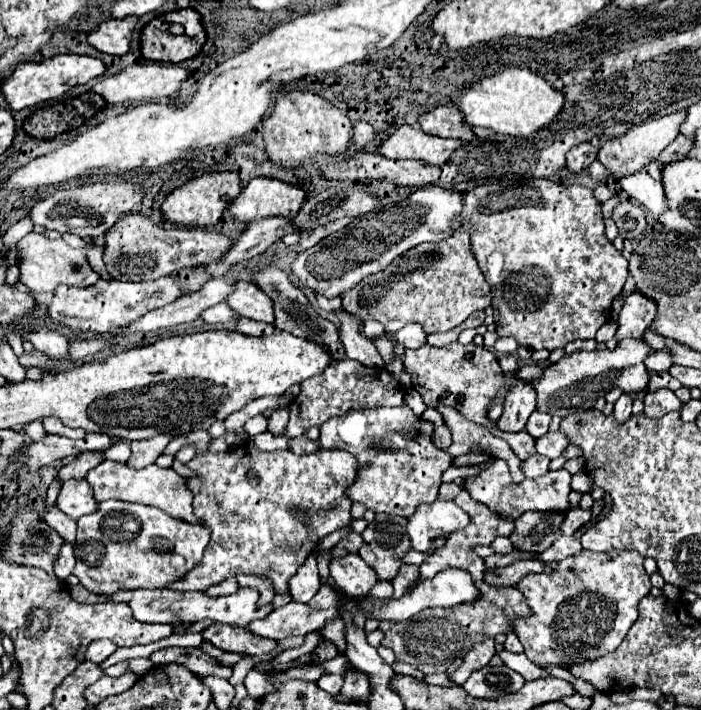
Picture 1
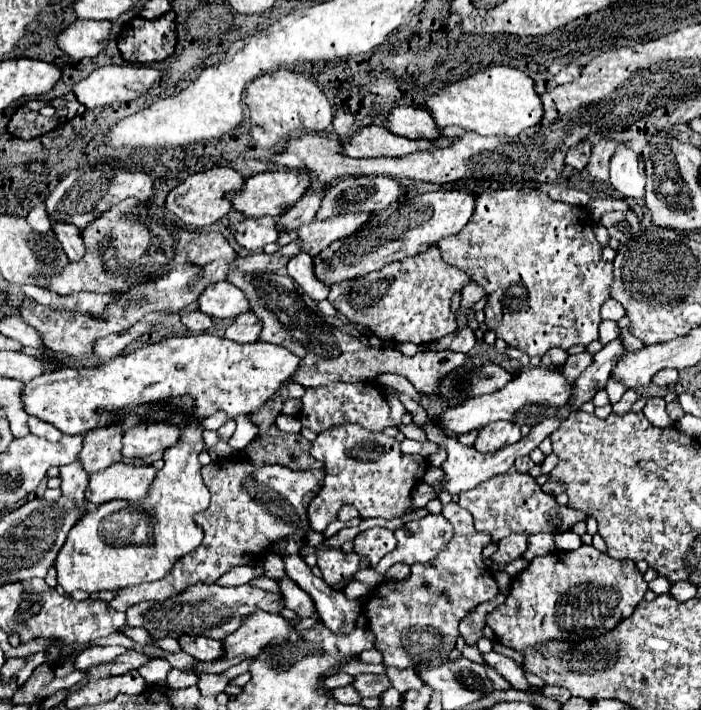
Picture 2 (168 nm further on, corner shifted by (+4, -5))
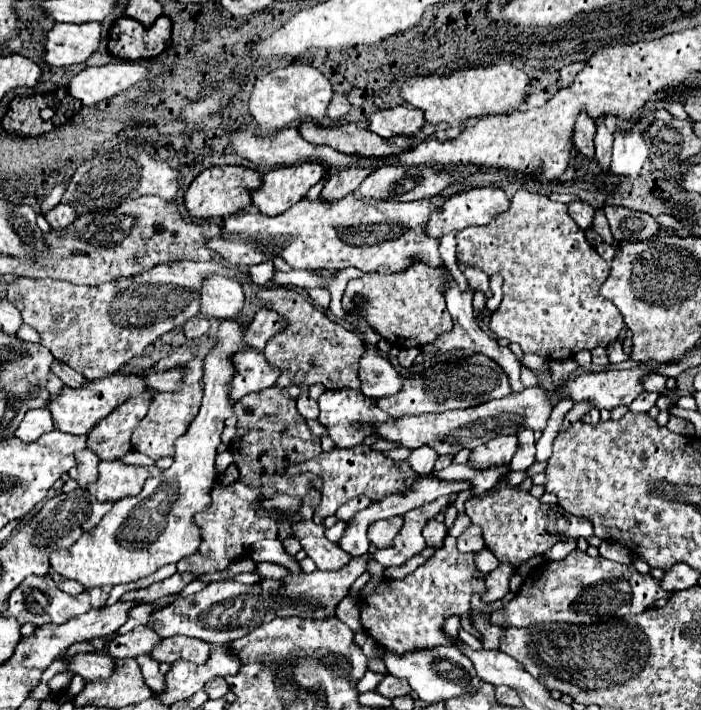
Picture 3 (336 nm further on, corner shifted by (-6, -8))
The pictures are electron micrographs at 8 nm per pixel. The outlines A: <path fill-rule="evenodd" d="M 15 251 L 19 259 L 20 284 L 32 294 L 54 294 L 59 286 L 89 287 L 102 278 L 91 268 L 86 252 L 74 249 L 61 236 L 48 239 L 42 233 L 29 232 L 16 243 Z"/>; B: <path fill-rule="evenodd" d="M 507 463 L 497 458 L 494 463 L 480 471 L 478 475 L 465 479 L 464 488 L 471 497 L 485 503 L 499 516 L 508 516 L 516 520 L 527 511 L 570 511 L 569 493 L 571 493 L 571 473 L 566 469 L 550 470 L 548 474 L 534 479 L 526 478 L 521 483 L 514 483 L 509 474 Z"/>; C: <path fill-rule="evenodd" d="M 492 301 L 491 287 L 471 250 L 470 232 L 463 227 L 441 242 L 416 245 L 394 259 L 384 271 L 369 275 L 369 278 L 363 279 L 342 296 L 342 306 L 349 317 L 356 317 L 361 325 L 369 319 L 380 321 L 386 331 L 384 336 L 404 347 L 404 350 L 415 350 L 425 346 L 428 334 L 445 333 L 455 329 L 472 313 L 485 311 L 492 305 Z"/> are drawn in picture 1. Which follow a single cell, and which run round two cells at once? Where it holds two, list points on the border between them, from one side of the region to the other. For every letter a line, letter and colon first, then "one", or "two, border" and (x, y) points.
A: one
B: one
C: two, border (386, 332), (396, 330), (408, 322), (415, 321), (422, 326), (427, 334)

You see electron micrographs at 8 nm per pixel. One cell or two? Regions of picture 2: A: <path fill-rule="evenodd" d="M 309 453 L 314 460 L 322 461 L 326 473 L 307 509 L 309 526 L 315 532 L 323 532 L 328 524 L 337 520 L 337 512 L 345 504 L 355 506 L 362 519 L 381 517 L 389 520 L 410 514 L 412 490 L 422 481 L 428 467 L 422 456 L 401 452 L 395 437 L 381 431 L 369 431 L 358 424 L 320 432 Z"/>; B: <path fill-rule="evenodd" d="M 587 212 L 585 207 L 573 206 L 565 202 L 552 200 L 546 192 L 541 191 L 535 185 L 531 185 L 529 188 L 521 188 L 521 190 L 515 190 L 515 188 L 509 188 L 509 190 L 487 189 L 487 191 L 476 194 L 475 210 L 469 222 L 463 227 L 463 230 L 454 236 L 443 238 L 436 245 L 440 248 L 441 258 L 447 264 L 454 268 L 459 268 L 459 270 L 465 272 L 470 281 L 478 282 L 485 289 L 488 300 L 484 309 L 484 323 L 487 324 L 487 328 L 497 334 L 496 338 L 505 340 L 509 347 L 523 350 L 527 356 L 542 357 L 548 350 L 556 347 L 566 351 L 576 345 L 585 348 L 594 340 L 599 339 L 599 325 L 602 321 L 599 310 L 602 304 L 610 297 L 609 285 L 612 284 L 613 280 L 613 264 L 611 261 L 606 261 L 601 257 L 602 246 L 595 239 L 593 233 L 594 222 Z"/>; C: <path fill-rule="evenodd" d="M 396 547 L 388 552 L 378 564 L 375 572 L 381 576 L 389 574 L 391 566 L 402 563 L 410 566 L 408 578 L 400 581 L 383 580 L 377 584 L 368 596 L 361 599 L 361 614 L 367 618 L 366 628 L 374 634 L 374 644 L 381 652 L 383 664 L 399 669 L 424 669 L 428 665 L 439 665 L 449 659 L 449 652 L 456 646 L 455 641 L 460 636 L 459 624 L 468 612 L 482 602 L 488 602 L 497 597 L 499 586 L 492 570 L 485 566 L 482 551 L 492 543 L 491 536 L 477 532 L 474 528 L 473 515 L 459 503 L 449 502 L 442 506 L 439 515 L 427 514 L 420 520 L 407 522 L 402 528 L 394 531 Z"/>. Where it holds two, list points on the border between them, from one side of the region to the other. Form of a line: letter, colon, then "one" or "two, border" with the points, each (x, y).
A: one
B: one
C: two, border (439, 513), (450, 524), (452, 535), (446, 545), (430, 559), (413, 563), (410, 566)

